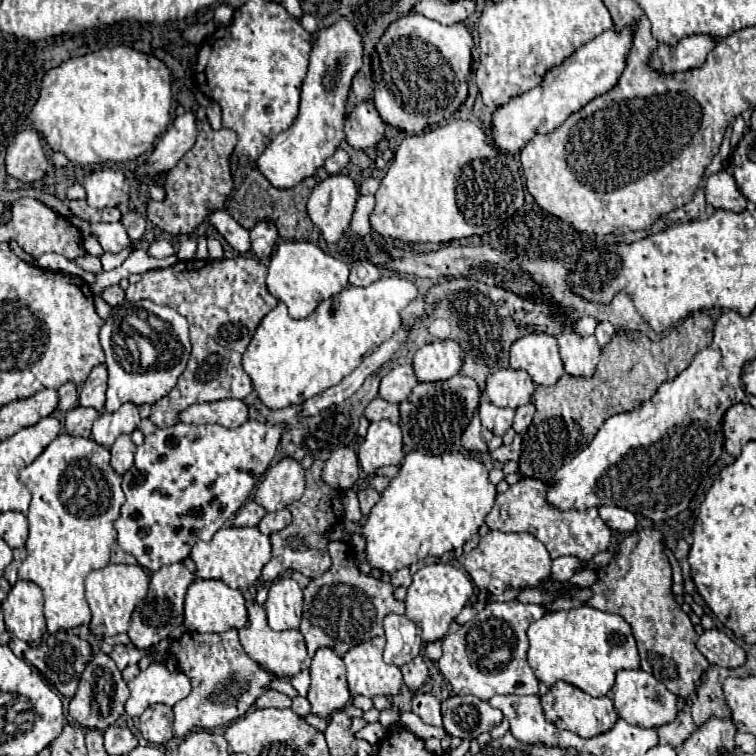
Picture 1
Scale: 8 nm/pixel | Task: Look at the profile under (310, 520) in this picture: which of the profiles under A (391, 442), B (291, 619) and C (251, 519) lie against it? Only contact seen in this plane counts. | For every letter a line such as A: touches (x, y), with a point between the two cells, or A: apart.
A: apart
B: touches (278, 577)
C: apart

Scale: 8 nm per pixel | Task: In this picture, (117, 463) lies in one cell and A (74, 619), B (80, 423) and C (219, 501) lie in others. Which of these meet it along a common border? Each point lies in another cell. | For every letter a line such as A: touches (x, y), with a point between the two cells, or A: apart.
A: touches (111, 466)
B: apart
C: touches (133, 462)

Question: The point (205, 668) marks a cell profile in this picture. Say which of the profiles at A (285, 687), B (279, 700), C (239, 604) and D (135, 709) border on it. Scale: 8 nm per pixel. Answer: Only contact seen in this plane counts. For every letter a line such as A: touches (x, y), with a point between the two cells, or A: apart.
A: touches (269, 681)
B: touches (258, 697)
C: touches (211, 632)
D: touches (191, 687)

